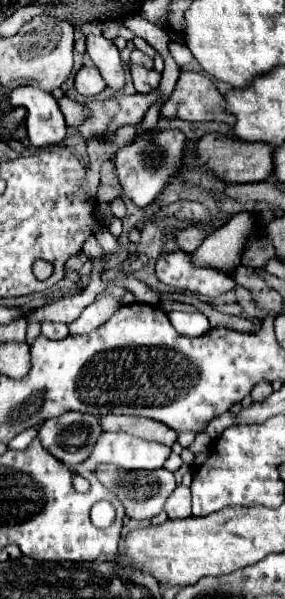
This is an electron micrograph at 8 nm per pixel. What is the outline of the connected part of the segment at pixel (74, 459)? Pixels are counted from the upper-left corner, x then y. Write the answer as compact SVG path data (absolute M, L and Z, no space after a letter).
M70 411L62 417L46 421L38 431L38 439L44 449L62 463L78 465L90 455L90 447L94 447L100 433L102 429L98 425L98 417Z

